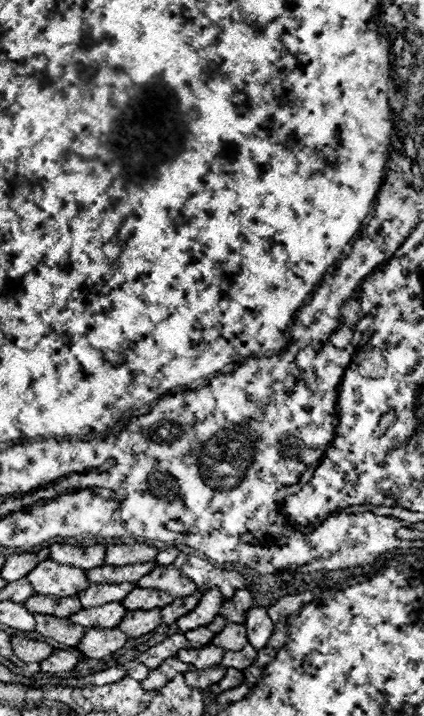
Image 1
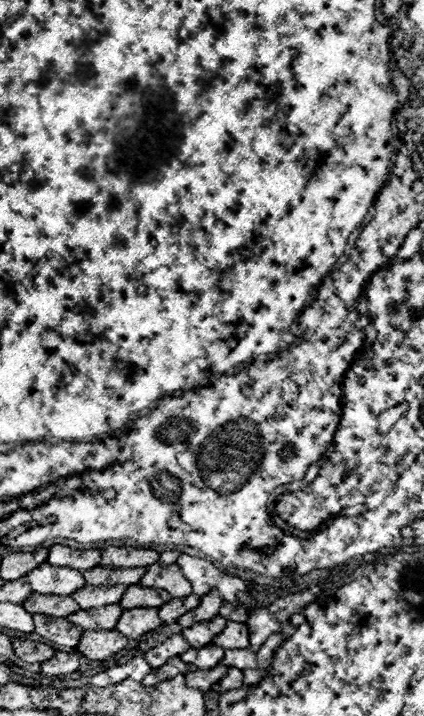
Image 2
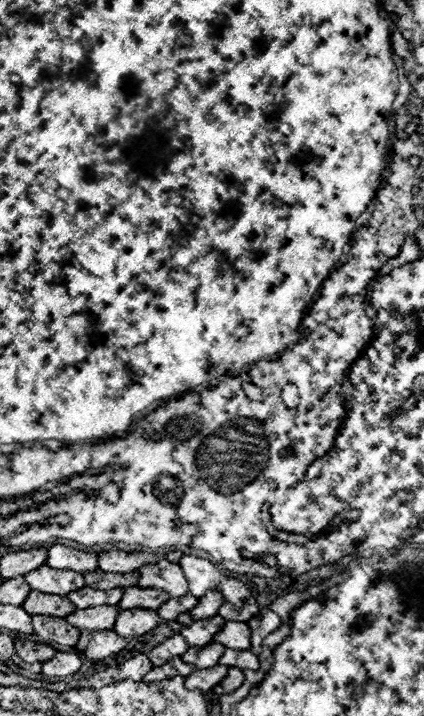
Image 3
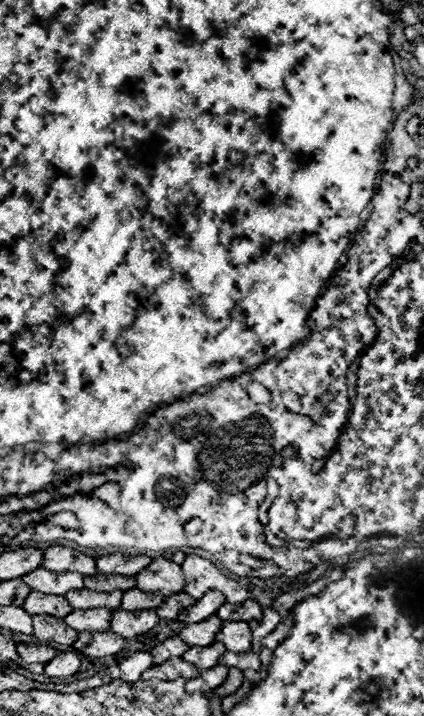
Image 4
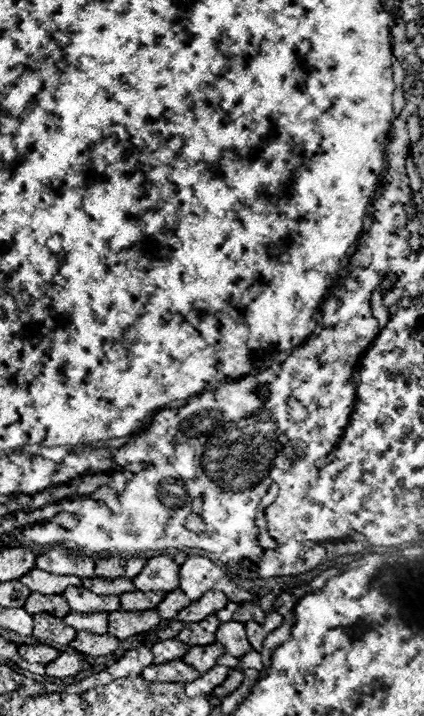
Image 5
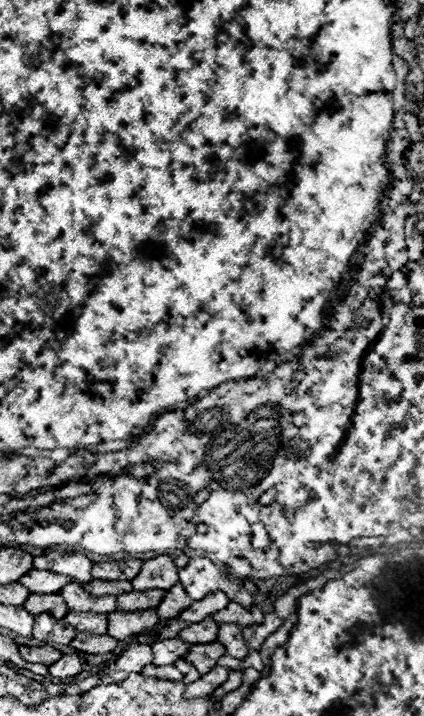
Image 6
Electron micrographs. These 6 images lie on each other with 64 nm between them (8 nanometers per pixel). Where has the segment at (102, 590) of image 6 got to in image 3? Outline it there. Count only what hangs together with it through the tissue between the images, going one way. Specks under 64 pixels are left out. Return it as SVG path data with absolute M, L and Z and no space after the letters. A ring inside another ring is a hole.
M94 570L92 574L84 574L84 582L96 590L112 590L112 588L128 588L138 584L138 572L132 574L108 574L104 570Z

